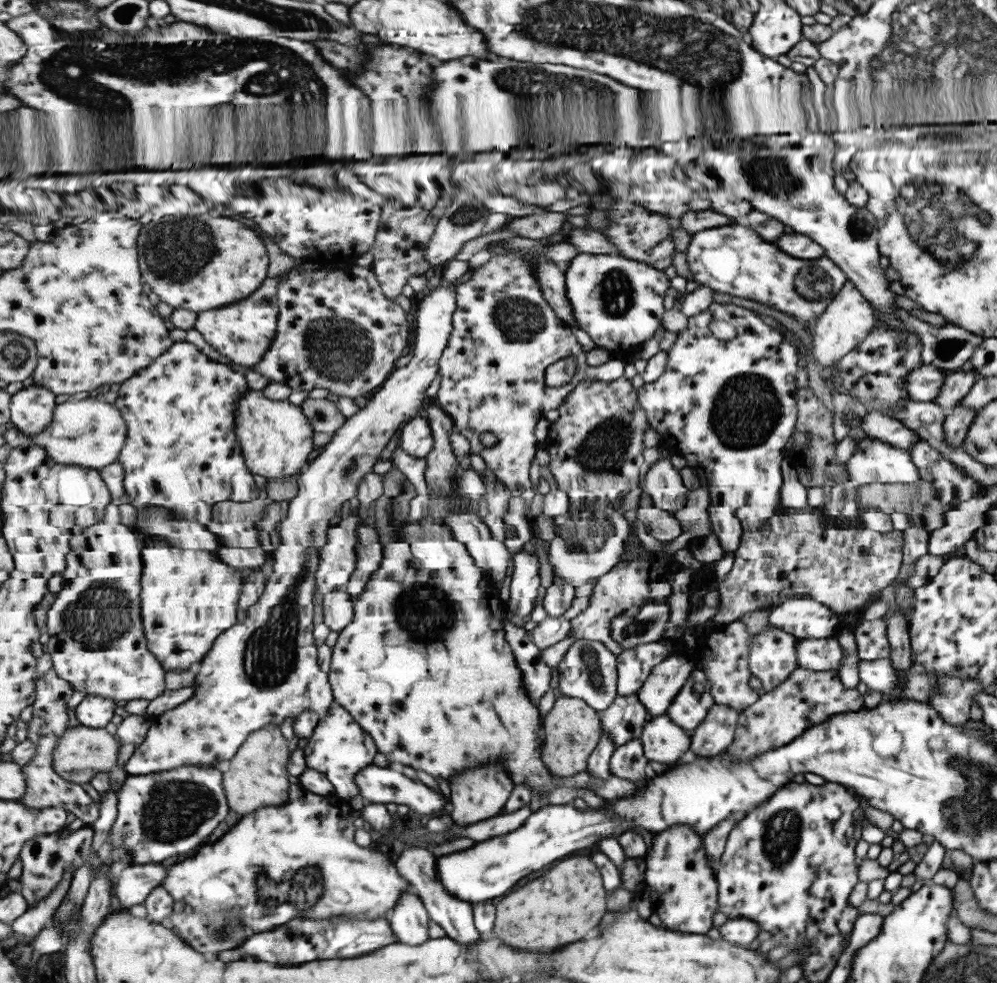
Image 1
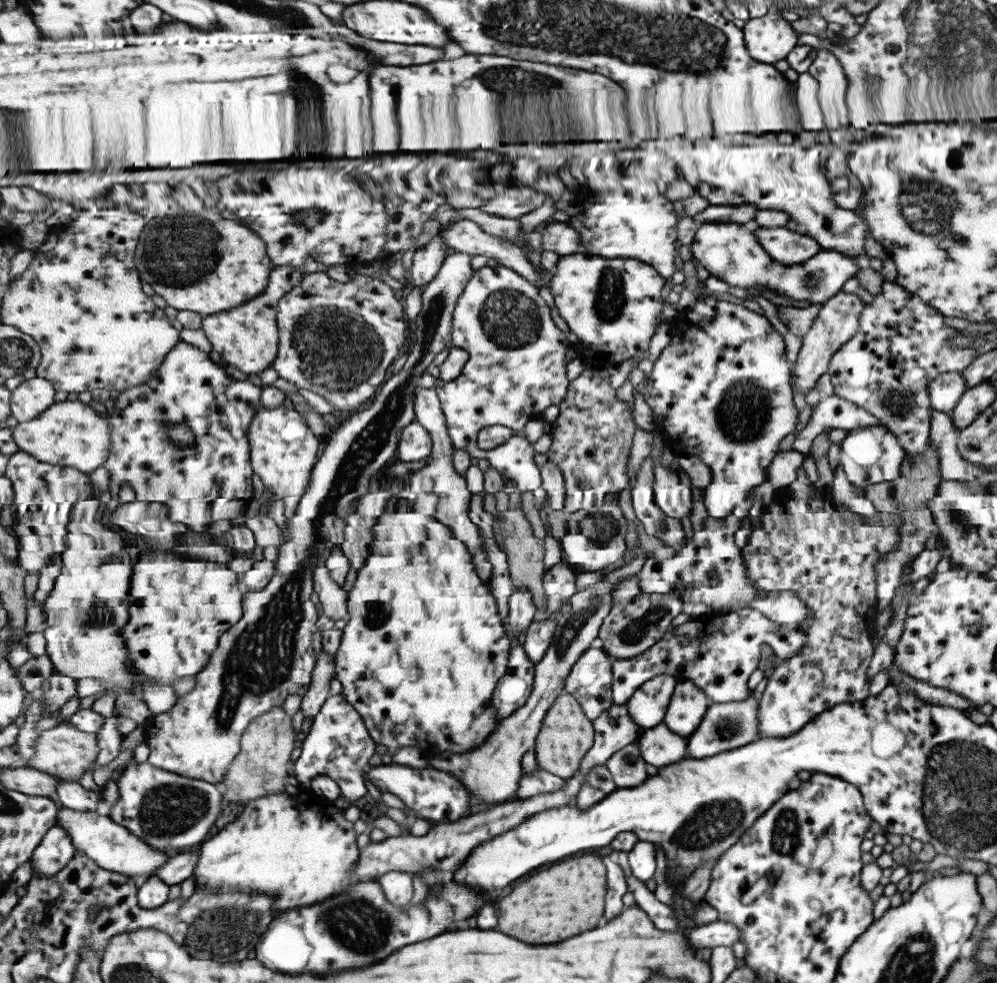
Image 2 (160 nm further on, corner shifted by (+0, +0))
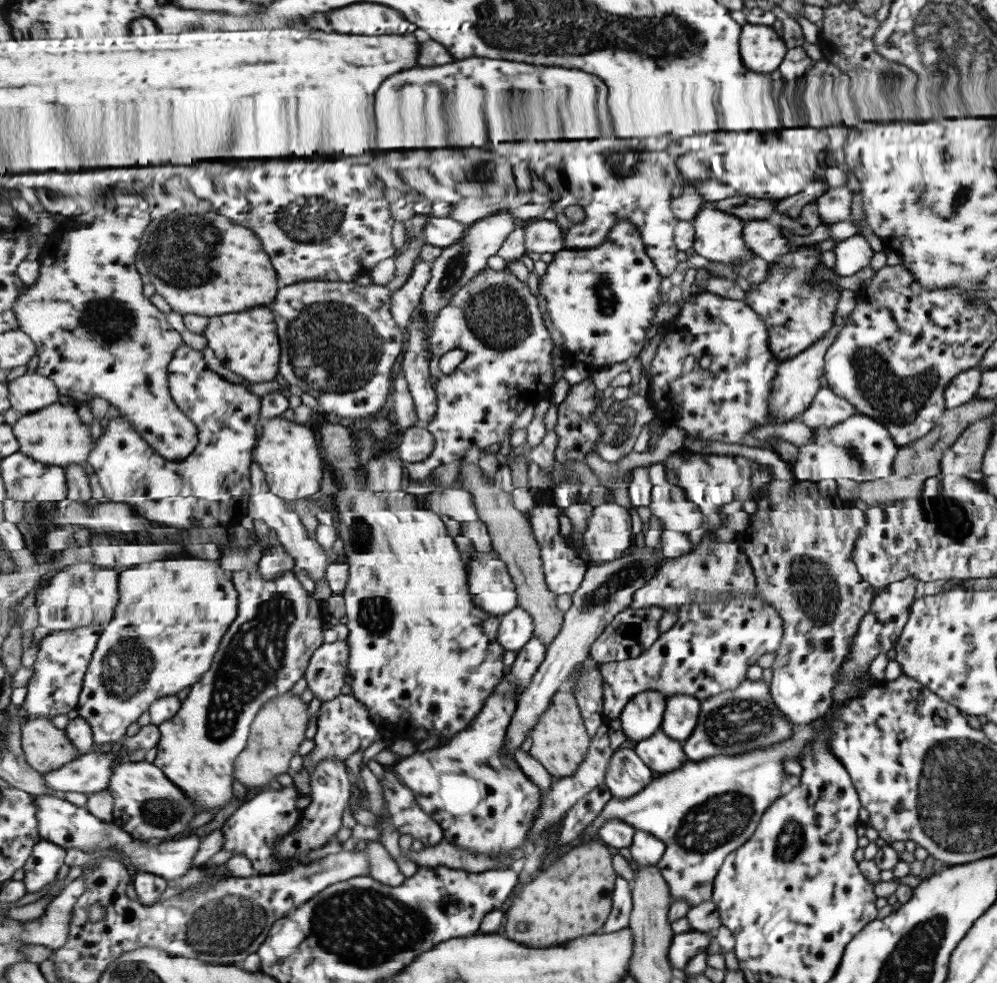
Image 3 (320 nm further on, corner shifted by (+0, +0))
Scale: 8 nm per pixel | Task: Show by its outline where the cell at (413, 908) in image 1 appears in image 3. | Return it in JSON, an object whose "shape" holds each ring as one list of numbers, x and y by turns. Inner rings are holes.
{"shape":[[379,840,368,842,366,853,370,862,370,875,373,878,394,887,405,882,405,873]]}

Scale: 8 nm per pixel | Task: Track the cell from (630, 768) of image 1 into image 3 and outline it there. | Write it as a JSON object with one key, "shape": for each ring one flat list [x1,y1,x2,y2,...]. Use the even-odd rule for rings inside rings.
{"shape":[[631,745,613,755,606,779,612,798,631,798,642,792,651,780,651,769]]}

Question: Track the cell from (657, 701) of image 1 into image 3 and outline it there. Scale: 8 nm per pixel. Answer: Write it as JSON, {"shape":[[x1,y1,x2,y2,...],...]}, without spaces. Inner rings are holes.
{"shape":[[655,691,637,694,620,716,628,736,626,745,634,746,660,729,666,709,667,699,661,694]]}

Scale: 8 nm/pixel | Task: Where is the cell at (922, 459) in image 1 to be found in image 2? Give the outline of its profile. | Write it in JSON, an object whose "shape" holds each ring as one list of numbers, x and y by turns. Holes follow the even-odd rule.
{"shape":[[883,280,881,292,873,295,871,304,865,305,858,316,856,333,829,357,826,373,829,374,831,392,852,402,874,416,882,426,892,432,905,452,921,454,927,446,930,429,930,400,928,384,931,379,944,372,961,372,974,359,977,347,950,345,950,338,960,332,942,323,942,314,925,306,917,296,905,292,895,280]]}

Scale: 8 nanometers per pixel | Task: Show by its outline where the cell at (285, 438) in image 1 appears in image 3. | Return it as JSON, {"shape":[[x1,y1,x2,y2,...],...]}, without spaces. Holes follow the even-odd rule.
{"shape":[[284,415,264,420,254,458,266,472,270,491,288,504,321,492,323,460,313,426,288,420]]}

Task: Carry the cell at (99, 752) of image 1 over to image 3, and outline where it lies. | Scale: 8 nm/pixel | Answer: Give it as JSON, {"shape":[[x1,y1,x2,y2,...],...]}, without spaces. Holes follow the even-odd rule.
{"shape":[[26,717,22,725,22,747,28,763,44,774,83,756,68,737,67,730,57,728,45,717]]}

